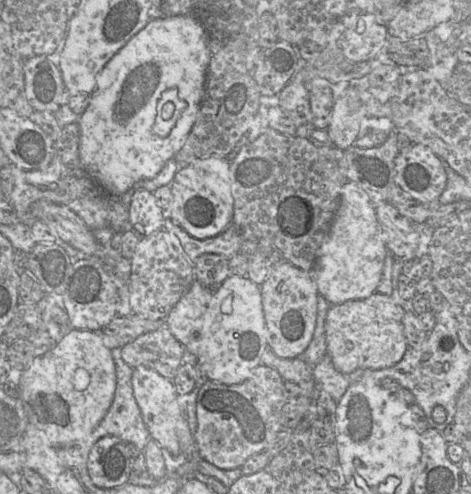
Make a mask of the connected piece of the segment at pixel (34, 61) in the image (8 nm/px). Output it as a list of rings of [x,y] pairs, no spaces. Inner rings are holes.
[[[46,55],[25,59],[24,90],[28,102],[37,111],[55,113],[66,103],[67,92],[61,72]]]

